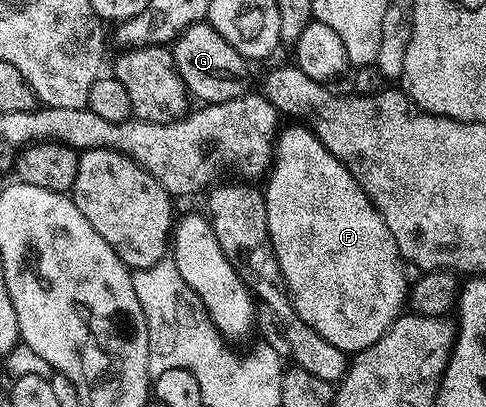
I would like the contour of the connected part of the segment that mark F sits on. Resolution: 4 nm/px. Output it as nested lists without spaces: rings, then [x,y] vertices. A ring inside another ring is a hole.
[[[300,123],[289,125],[292,125],[289,129],[284,130],[283,128],[279,132],[274,146],[272,168],[266,177],[268,186],[263,186],[262,189],[264,202],[266,203],[266,223],[278,259],[278,267],[284,276],[284,283],[289,297],[292,298],[292,306],[297,315],[307,325],[314,327],[314,331],[318,331],[318,335],[322,335],[322,339],[326,339],[326,343],[334,343],[334,347],[338,347],[342,352],[355,355],[366,347],[378,343],[378,339],[382,339],[384,332],[396,322],[397,317],[401,316],[406,305],[406,298],[410,293],[409,278],[404,278],[406,262],[398,251],[398,243],[394,243],[394,235],[390,235],[390,227],[386,227],[382,215],[374,207],[374,203],[368,198],[366,191],[362,191],[362,187],[356,182],[354,175],[350,175],[346,166],[316,138],[311,129]]]

